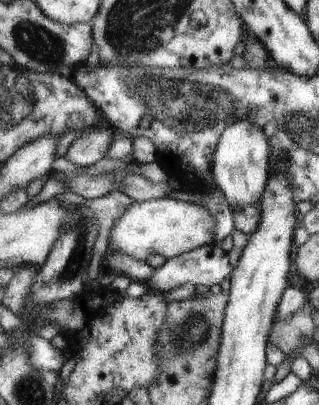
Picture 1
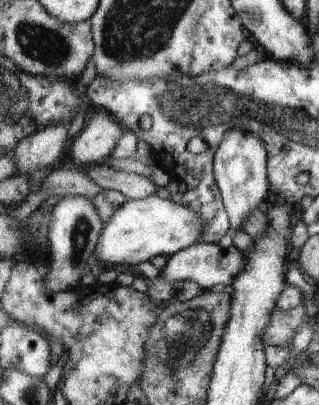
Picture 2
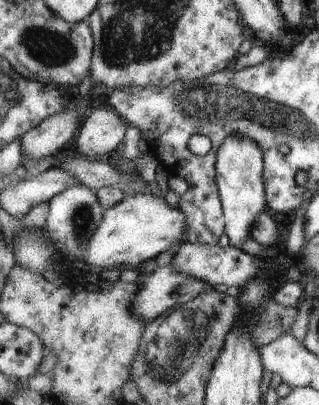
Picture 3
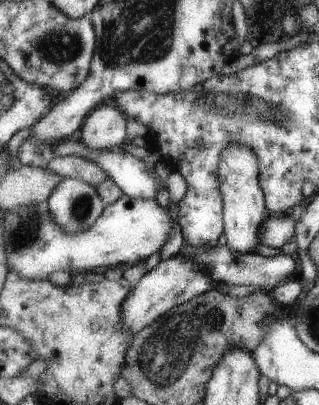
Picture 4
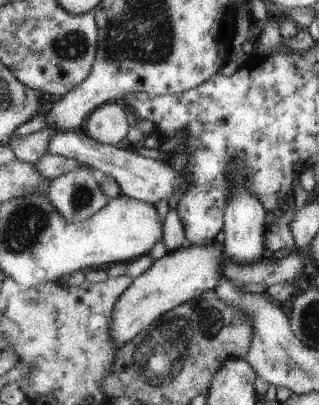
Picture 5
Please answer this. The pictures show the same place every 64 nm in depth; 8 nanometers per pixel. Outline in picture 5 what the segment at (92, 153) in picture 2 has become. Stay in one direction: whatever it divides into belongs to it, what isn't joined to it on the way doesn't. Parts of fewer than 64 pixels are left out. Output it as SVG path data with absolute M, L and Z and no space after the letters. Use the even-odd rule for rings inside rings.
M119 102L101 104L85 118L81 130L103 146L117 146L117 142L125 140L129 128L125 114L125 106Z

